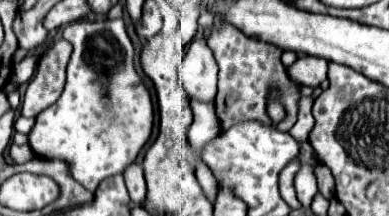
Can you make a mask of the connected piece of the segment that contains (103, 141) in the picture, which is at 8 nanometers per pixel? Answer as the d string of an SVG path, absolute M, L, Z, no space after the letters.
M123 19L77 21L65 27L63 37L73 45L65 89L51 107L37 115L27 143L37 157L67 161L73 179L93 193L103 179L135 161L151 135L153 105L133 67L133 45Z

